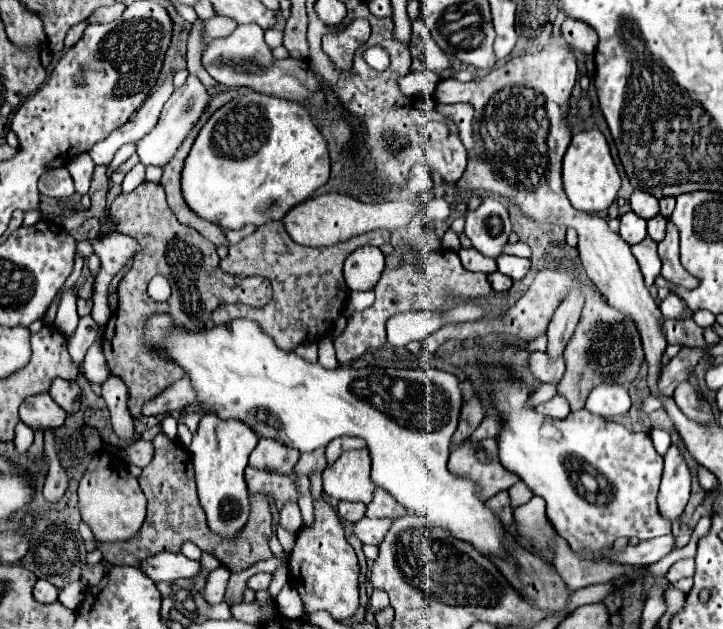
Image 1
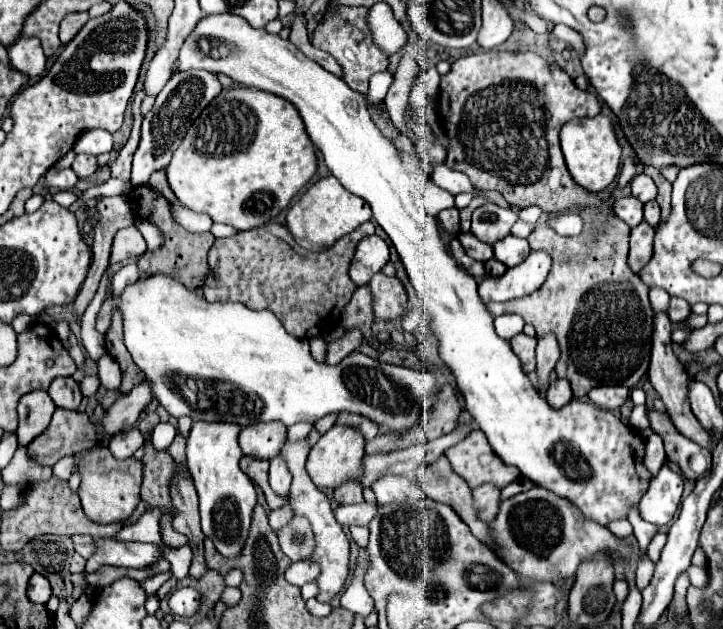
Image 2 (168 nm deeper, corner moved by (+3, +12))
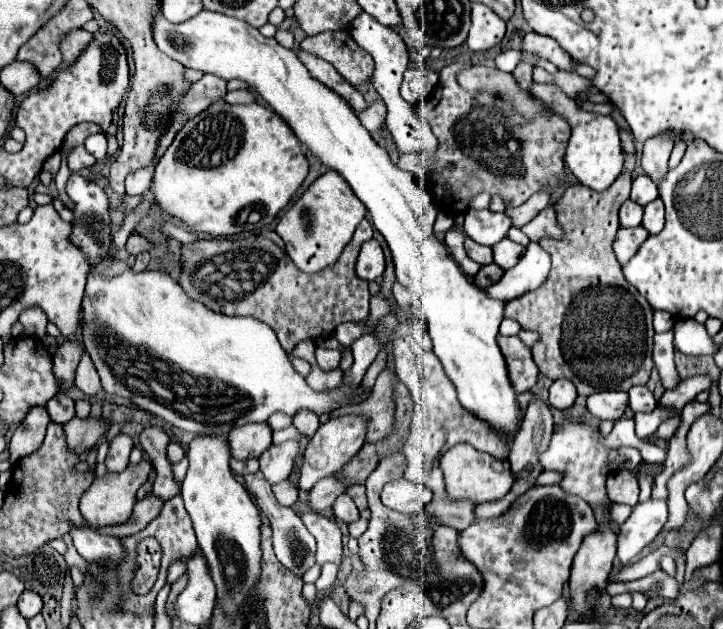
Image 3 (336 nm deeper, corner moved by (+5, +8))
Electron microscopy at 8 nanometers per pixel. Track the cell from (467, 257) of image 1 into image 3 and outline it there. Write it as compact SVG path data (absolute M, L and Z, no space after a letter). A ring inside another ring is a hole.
M466 238L464 248L466 248L466 254L468 254L474 262L478 262L478 264L490 264L490 262L492 262L492 248L480 246L480 244L476 244L476 242L470 240L470 238Z

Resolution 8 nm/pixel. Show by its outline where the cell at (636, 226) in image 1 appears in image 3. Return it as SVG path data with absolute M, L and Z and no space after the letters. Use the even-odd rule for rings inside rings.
M626 200L620 208L620 226L634 228L640 226L640 222L642 222L642 206L632 200Z

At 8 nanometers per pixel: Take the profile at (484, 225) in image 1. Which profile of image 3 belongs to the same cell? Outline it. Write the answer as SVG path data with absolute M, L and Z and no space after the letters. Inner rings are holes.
M468 208L464 216L466 216L466 222L464 222L466 236L482 246L494 246L506 236L508 228L512 226L512 220L506 212Z

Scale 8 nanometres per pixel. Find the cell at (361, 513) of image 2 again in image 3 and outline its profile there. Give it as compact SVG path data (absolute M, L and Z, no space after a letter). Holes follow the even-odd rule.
M346 494L338 496L338 500L334 502L332 510L334 510L336 520L342 520L342 522L346 522L346 524L356 522L356 520L360 518L360 512L358 512L356 504L354 504L354 502L352 502L352 498L350 498L350 496L346 496Z

